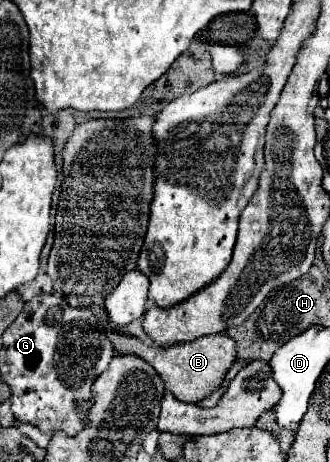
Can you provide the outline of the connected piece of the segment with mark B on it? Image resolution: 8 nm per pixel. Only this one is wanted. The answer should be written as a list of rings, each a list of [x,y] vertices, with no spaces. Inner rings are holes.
[[[102,308],[100,314],[98,314],[98,320],[102,322],[104,330],[106,330],[106,336],[108,340],[112,342],[112,348],[116,354],[136,354],[140,356],[142,360],[146,360],[156,372],[158,376],[162,378],[164,382],[164,388],[168,392],[172,392],[178,400],[182,402],[200,402],[202,398],[206,398],[224,378],[224,374],[228,372],[230,364],[234,362],[236,358],[236,346],[234,346],[234,340],[224,336],[224,334],[214,334],[214,336],[204,336],[204,338],[198,338],[198,340],[192,340],[192,342],[180,342],[180,344],[170,344],[170,346],[148,346],[144,344],[140,338],[136,336],[128,336],[128,334],[122,334],[118,330],[114,330],[110,326],[110,320],[108,320],[108,314],[106,310]]]

